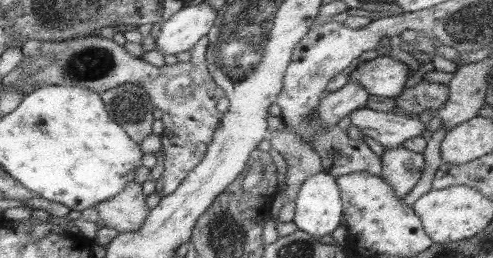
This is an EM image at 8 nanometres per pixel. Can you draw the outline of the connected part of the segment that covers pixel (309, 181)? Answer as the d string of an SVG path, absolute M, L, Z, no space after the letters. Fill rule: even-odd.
M320 170L320 174L312 174L302 180L302 186L292 202L296 206L292 222L314 240L340 226L342 200L336 178L330 174Z

